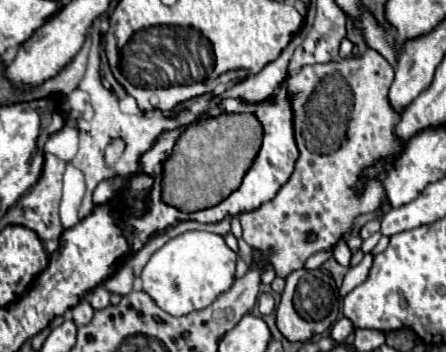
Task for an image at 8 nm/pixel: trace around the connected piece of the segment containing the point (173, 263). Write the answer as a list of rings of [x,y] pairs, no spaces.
[[[190,230],[172,238],[152,254],[140,274],[142,290],[146,290],[154,298],[154,302],[168,314],[182,316],[192,310],[206,308],[216,300],[218,294],[226,292],[234,284],[236,260],[238,256],[232,248],[228,248],[224,236]]]

